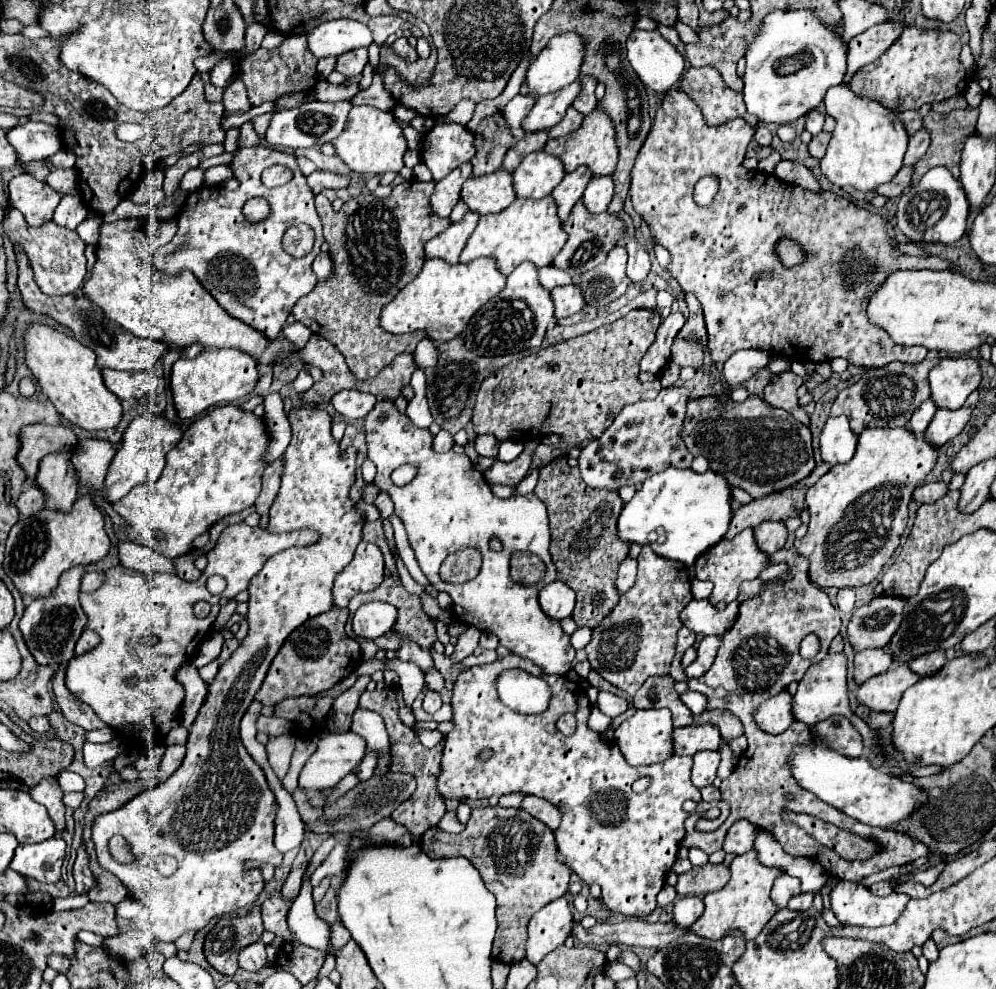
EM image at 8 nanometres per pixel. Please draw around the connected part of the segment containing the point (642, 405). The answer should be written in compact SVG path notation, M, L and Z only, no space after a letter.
M666 387L656 399L636 401L626 405L622 413L612 421L612 425L602 433L600 439L588 443L580 453L578 469L582 479L592 489L620 489L624 485L640 485L654 473L666 467L688 469L692 463L692 453L680 439L678 431L686 413L686 401L690 391L684 387Z

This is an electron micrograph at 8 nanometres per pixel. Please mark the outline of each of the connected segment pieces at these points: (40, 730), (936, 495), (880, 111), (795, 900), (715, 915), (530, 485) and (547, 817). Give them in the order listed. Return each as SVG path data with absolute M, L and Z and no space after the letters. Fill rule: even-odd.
M44 715L32 717L32 719L28 721L28 725L30 725L32 731L38 733L38 735L46 735L46 733L50 731L50 721L48 721L48 717L44 717Z
M926 483L920 489L916 489L914 499L922 501L922 503L934 503L938 499L942 499L948 493L948 483Z
M846 83L828 89L824 105L826 113L836 119L836 129L832 131L826 155L820 159L822 175L838 187L852 185L860 191L870 191L892 181L902 167L902 157L908 147L908 135L898 117L878 101L856 97Z
M800 893L800 895L796 895L788 901L788 909L806 911L806 909L812 907L812 899L814 899L814 893Z
M752 849L744 855L738 855L730 863L730 871L732 871L730 881L720 891L704 897L706 909L704 909L702 917L692 925L692 933L708 937L708 939L720 939L730 929L740 929L744 933L744 937L750 941L764 929L764 925L778 911L776 903L770 899L770 891L772 891L776 877L782 875L784 871L760 863L756 849Z
M538 468L533 469L532 473L520 483L520 485L516 485L516 489L514 489L514 495L528 495L528 493L532 493L534 491L534 487L536 487L538 480Z
M526 795L522 801L522 809L526 809L528 813L536 815L536 819L544 821L548 827L552 827L554 831L558 829L560 821L562 821L562 813L556 805L552 805L550 801L536 797L536 795Z

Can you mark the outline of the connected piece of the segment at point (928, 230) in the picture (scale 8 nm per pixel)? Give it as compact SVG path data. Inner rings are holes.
M930 169L922 181L908 189L898 203L896 223L898 229L912 241L912 243L942 243L950 245L960 241L960 237L966 231L966 219L968 219L968 201L964 197L964 189L960 189L960 183L948 173L948 169Z

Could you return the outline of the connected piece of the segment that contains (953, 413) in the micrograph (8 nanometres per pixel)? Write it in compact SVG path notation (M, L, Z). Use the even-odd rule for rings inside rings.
M978 389L972 391L970 397L966 399L964 407L960 407L960 409L938 409L934 419L930 421L928 429L924 431L928 441L932 441L934 445L940 447L946 441L950 441L952 437L956 437L966 427L970 415L972 415L972 409L978 403L978 395L980 395Z

